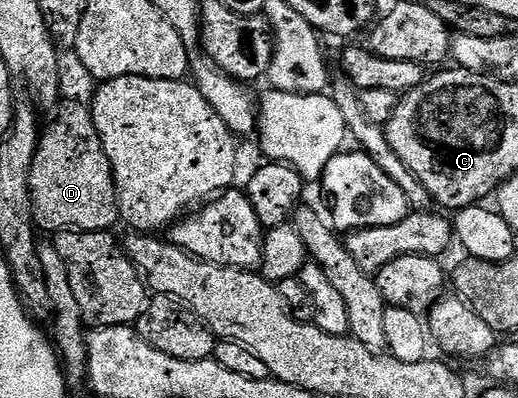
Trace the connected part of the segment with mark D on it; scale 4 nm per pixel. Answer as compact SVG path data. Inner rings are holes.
M64 103L55 110L52 122L43 126L40 142L30 167L30 199L32 219L37 230L58 233L102 233L111 230L115 221L121 220L121 198L118 196L116 175L112 171L112 161L100 142L98 127L94 127L92 110L87 105Z

